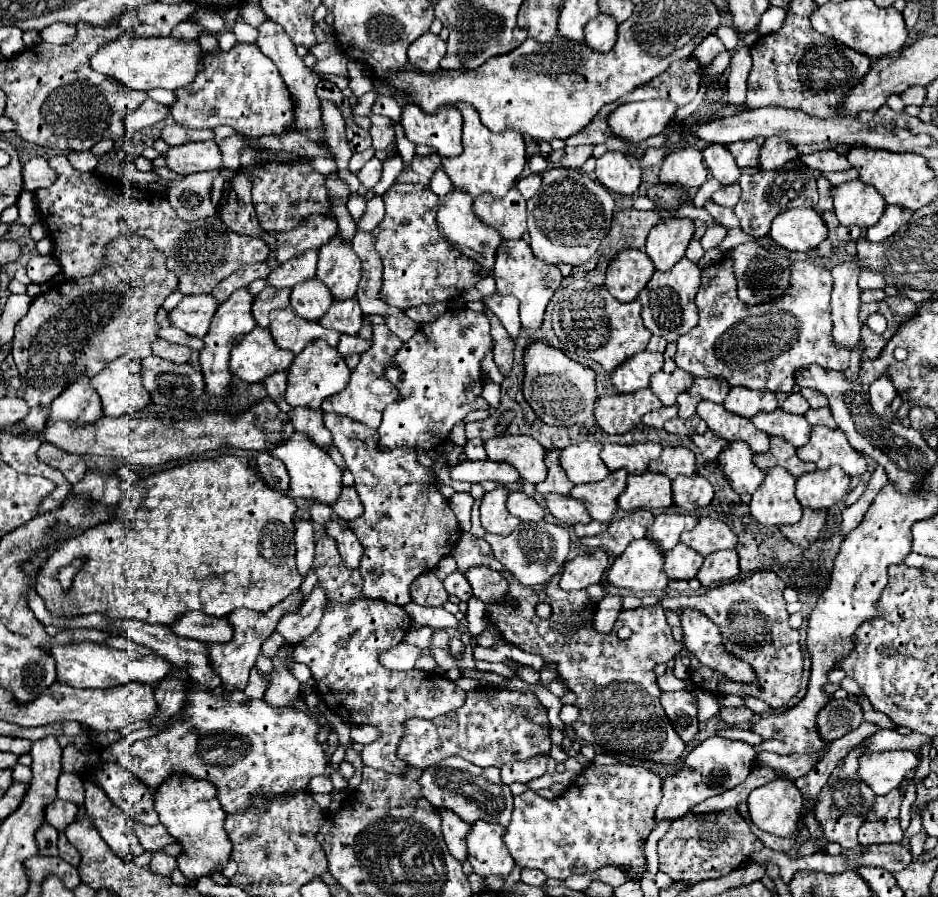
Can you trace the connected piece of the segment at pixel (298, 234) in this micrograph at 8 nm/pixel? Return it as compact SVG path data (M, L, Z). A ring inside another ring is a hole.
M313 215L301 227L287 233L277 233L277 259L279 263L301 255L307 249L321 249L337 233L337 221L327 215Z

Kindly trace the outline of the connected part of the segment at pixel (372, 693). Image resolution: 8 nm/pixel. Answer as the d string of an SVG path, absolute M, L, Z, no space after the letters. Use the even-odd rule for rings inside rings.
M327 535L317 541L315 569L319 583L327 591L327 607L317 631L295 647L295 661L305 663L311 669L313 679L321 683L321 697L345 723L375 725L381 731L381 739L365 745L361 753L363 763L367 767L399 775L403 769L399 769L397 743L401 741L401 735L405 735L405 719L435 719L445 715L461 707L467 693L453 681L427 671L413 669L409 673L385 673L385 667L381 667L377 657L395 643L401 643L409 631L411 619L405 609L381 599L365 599L365 595L361 595L359 571L351 569L351 577L347 577L349 571L341 563L337 545ZM341 687L343 691L335 691Z

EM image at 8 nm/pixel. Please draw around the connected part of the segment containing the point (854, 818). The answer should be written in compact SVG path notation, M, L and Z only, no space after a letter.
M849 753L847 757L843 757L841 765L835 767L835 771L831 773L827 785L821 789L819 793L819 803L817 803L817 811L815 811L815 819L821 823L823 835L821 837L811 837L807 839L799 849L797 849L797 857L807 857L813 855L817 851L825 851L827 843L839 843L843 849L853 849L859 845L857 841L857 831L865 821L865 815L869 811L869 807L873 805L873 791L865 785L859 783L857 777L857 759L861 757L861 753Z

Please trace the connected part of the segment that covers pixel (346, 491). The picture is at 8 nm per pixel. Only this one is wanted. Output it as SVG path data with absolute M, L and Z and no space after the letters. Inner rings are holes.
M343 487L341 495L337 497L337 503L333 503L333 511L345 521L351 521L363 513L363 505L355 487Z

